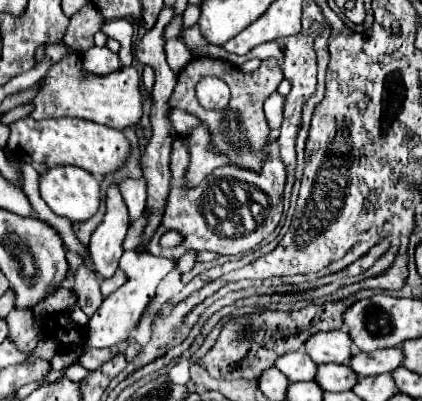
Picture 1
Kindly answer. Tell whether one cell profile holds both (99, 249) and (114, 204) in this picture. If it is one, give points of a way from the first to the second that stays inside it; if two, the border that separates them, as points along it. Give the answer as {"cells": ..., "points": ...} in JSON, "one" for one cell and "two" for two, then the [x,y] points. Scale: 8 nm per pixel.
{"cells":"one","points":[[113,227]]}

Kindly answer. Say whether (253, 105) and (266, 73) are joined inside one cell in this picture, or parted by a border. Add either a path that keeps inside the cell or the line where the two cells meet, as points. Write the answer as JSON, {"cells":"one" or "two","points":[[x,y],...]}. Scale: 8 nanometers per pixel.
{"cells":"one","points":[[262,81]]}

